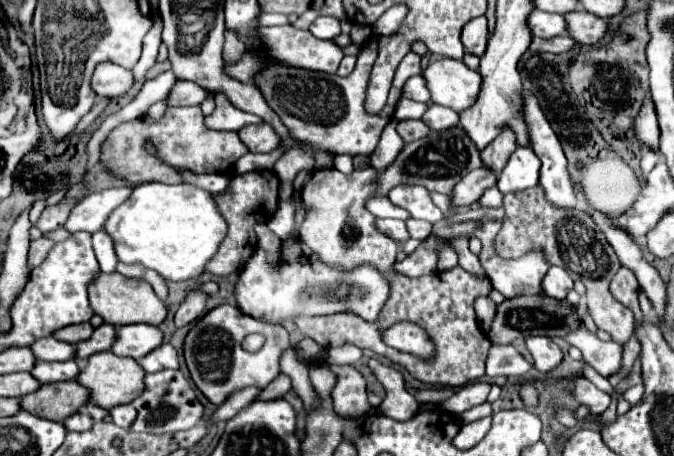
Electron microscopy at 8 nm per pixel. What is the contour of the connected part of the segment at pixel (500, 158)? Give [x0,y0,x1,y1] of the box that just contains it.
[480,128,518,172]

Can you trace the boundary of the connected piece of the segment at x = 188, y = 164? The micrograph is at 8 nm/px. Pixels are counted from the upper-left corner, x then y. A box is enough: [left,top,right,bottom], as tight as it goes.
[100,106,248,186]

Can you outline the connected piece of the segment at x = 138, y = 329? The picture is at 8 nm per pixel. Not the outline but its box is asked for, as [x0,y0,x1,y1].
[112,324,164,360]

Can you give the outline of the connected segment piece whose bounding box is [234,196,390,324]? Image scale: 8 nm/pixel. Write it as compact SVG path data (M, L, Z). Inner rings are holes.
M294 196L290 200L278 200L278 208L270 218L268 228L280 238L280 256L274 264L270 264L266 252L258 248L244 264L234 284L236 306L240 312L268 324L282 324L284 320L292 320L296 316L330 316L340 312L350 312L364 318L366 322L376 322L384 302L390 298L388 278L372 264L340 270L322 262L312 250L304 246L302 240L292 238L296 230L294 212Z

